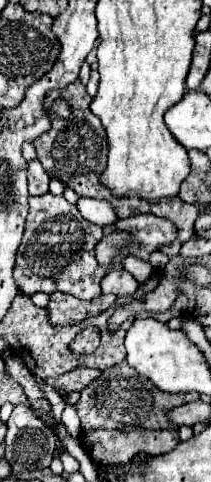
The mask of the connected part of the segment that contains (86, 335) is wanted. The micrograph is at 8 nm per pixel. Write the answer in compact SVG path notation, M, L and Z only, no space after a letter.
M86 328L82 330L70 344L70 348L82 356L92 354L100 344L100 330L98 328Z

